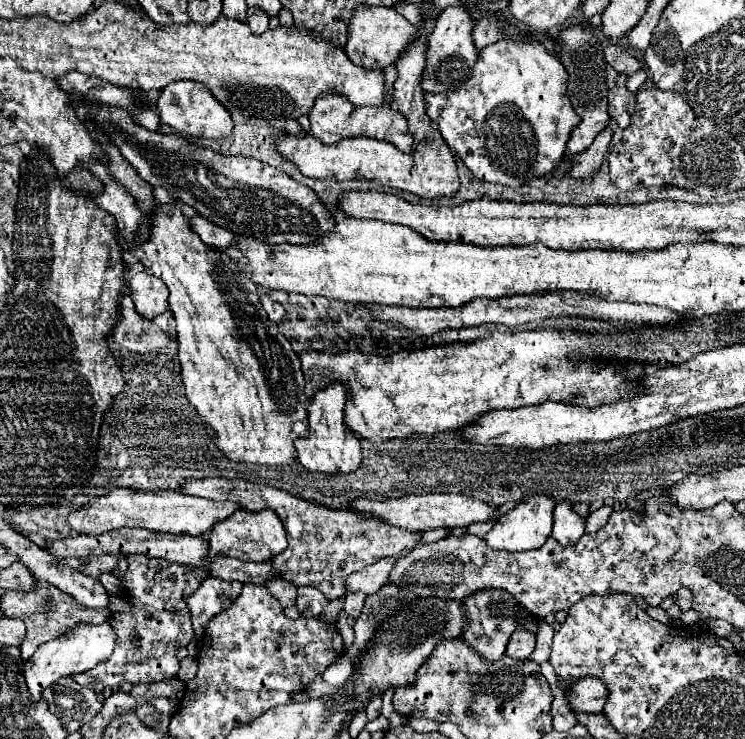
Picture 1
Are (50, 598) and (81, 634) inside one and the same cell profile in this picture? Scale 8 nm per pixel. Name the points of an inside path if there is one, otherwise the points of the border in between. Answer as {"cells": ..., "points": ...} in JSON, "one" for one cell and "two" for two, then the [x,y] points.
{"cells":"two","points":[[25,661],[33,656],[39,645],[60,637],[65,631],[77,625],[77,623],[101,624],[105,621],[110,622]]}

